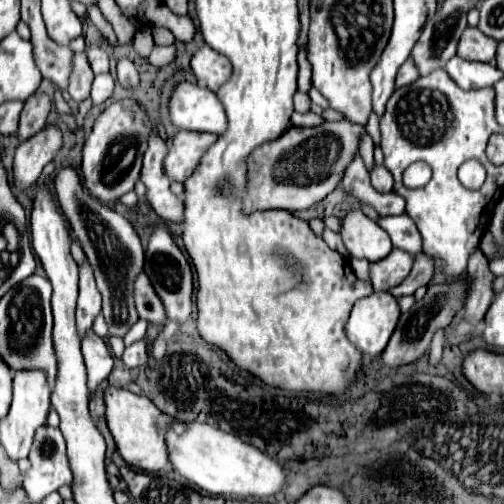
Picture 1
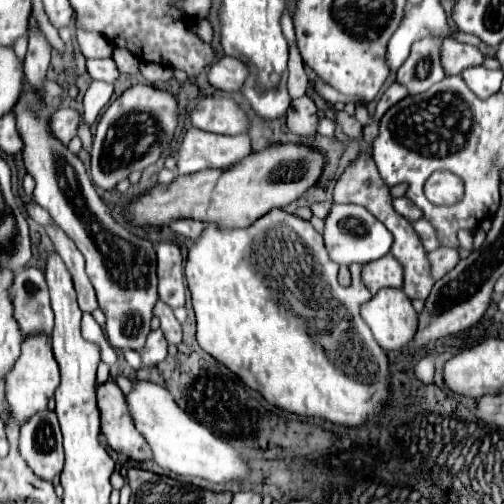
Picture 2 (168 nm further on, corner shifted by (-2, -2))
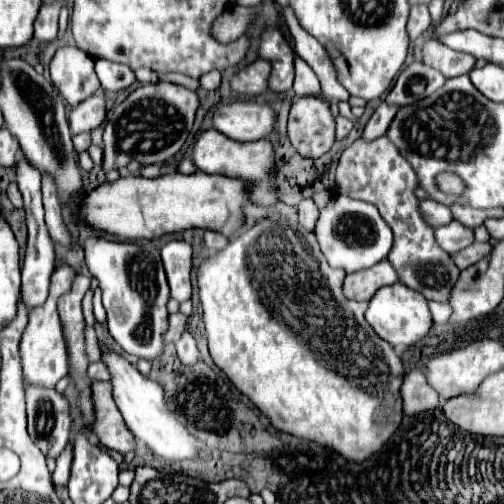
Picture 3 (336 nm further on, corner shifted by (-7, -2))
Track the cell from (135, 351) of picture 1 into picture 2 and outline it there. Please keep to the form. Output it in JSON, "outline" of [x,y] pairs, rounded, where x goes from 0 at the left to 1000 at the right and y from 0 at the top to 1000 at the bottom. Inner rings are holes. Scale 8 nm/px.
{"outline":[[[313,651],[306,655],[294,675],[290,675],[290,687],[286,694],[278,698],[282,706],[282,722],[286,726],[310,726],[313,718],[321,718],[329,710],[329,690],[333,690],[333,679],[325,671],[325,659]]]}

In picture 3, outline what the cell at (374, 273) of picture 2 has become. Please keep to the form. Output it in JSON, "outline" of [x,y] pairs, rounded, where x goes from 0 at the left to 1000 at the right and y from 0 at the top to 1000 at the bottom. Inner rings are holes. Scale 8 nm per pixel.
{"outline":[[[760,516],[760,520],[748,520],[744,528],[728,532],[728,536],[688,544],[681,575],[685,575],[688,591],[736,595],[752,571],[784,563],[784,560],[792,560],[784,532],[776,528],[772,516]]]}

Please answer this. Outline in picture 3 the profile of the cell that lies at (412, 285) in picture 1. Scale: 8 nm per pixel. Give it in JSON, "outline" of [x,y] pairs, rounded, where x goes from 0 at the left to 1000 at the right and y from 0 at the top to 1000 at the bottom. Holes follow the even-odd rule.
{"outline":[[[938,480],[935,488],[927,488],[927,492],[919,492],[919,496],[911,496],[911,500],[903,500],[903,504],[895,504],[895,512],[899,512],[899,520],[903,520],[903,528],[911,528],[915,536],[919,532],[927,532],[927,528],[935,528],[935,524],[942,524],[942,520],[950,520],[958,508],[966,508],[974,500],[974,484],[950,484],[950,480]]]}

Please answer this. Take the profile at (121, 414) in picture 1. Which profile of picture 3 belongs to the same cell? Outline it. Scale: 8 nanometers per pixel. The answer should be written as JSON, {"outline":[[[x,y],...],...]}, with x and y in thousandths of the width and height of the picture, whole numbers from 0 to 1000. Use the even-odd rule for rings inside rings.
{"outline":[[[185,758],[185,802],[188,802],[188,845],[185,857],[196,865],[196,877],[240,901],[252,901],[272,889],[272,873],[252,853],[228,794],[220,790],[220,758]]]}

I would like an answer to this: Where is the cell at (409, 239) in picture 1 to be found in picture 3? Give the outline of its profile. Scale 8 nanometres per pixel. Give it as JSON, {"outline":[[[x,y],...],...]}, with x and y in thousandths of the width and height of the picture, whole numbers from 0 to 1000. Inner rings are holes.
{"outline":[[[899,437],[899,440],[883,444],[883,448],[863,452],[863,476],[867,476],[867,484],[883,500],[899,504],[899,500],[919,496],[931,484],[938,484],[938,456],[927,452],[927,448],[919,448],[915,440]]]}

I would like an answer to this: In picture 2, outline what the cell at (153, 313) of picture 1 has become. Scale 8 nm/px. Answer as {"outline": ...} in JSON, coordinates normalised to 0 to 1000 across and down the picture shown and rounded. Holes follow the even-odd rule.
{"outline":[[[313,595],[306,607],[306,623],[317,631],[317,651],[325,655],[333,683],[357,683],[361,679],[361,647],[345,631],[341,611],[329,607],[321,595]]]}

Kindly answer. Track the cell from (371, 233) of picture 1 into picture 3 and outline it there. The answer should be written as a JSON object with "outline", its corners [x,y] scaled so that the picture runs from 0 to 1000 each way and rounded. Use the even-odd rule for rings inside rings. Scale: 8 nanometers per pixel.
{"outline":[[[661,389],[657,401],[637,417],[625,468],[653,524],[688,536],[692,544],[756,520],[780,492],[780,460],[760,440],[752,417],[732,401],[696,397],[688,389]]]}

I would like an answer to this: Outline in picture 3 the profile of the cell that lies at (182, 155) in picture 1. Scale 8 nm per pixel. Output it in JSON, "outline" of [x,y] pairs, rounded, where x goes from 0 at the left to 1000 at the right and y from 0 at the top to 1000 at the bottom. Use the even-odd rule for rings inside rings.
{"outline":[[[407,258],[387,290],[383,290],[383,325],[391,329],[391,337],[411,341],[411,345],[446,345],[446,349],[466,349],[466,353],[482,353],[490,361],[502,365],[498,373],[498,397],[538,409],[546,401],[546,365],[538,353],[538,329],[542,329],[542,290],[530,274],[506,278],[506,282],[470,282],[450,274],[446,266],[431,262],[431,258]]]}

